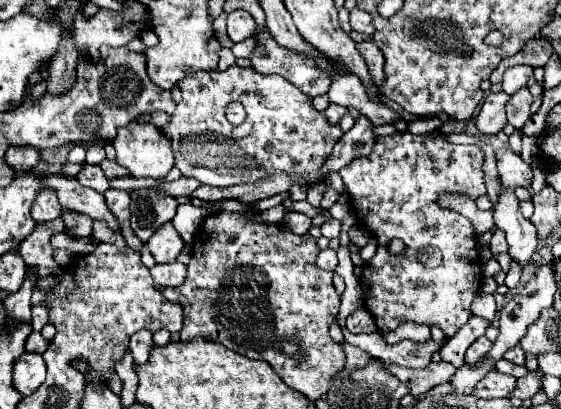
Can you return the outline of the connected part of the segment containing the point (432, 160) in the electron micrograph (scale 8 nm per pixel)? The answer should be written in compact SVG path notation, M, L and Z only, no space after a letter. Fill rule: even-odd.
M395 133L391 137L381 137L369 157L355 159L339 171L359 223L363 223L363 227L369 229L377 239L377 253L371 257L359 277L363 303L381 331L393 331L399 323L413 321L425 323L429 327L439 325L443 333L451 337L467 323L471 315L469 305L480 289L479 271L475 271L475 265L479 267L477 262L482 261L478 256L478 240L471 221L457 211L437 209L435 199L441 191L461 191L473 197L483 195L487 191L481 169L483 151L477 145L447 143L437 135L427 137ZM393 237L399 237L405 243L405 249L399 255L391 255L387 249Z

